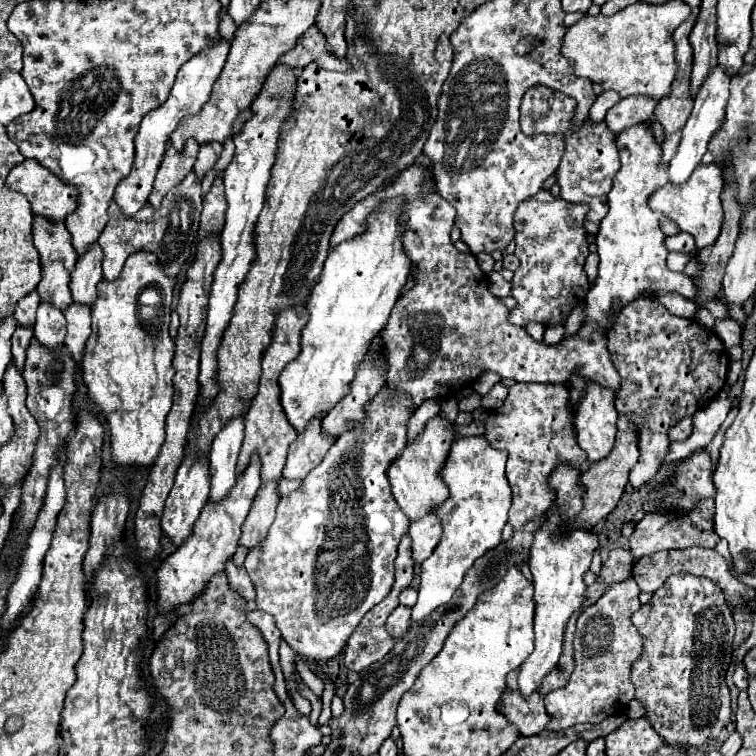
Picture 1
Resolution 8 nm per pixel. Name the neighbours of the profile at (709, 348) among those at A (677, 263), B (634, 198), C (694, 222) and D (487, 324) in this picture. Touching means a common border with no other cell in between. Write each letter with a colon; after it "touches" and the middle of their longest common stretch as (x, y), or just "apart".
A: apart
B: touches (631, 301)
C: apart
D: touches (612, 363)

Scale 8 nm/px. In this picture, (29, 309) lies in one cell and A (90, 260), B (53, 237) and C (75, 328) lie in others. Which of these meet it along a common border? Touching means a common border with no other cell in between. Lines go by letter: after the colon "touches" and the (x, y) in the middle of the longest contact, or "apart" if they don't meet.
A: apart
B: touches (38, 294)
C: apart

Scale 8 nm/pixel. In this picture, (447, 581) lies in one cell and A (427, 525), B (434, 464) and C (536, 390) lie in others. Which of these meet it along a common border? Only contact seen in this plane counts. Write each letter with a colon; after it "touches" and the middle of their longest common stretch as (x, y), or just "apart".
A: touches (439, 538)
B: touches (442, 479)
C: touches (504, 472)

